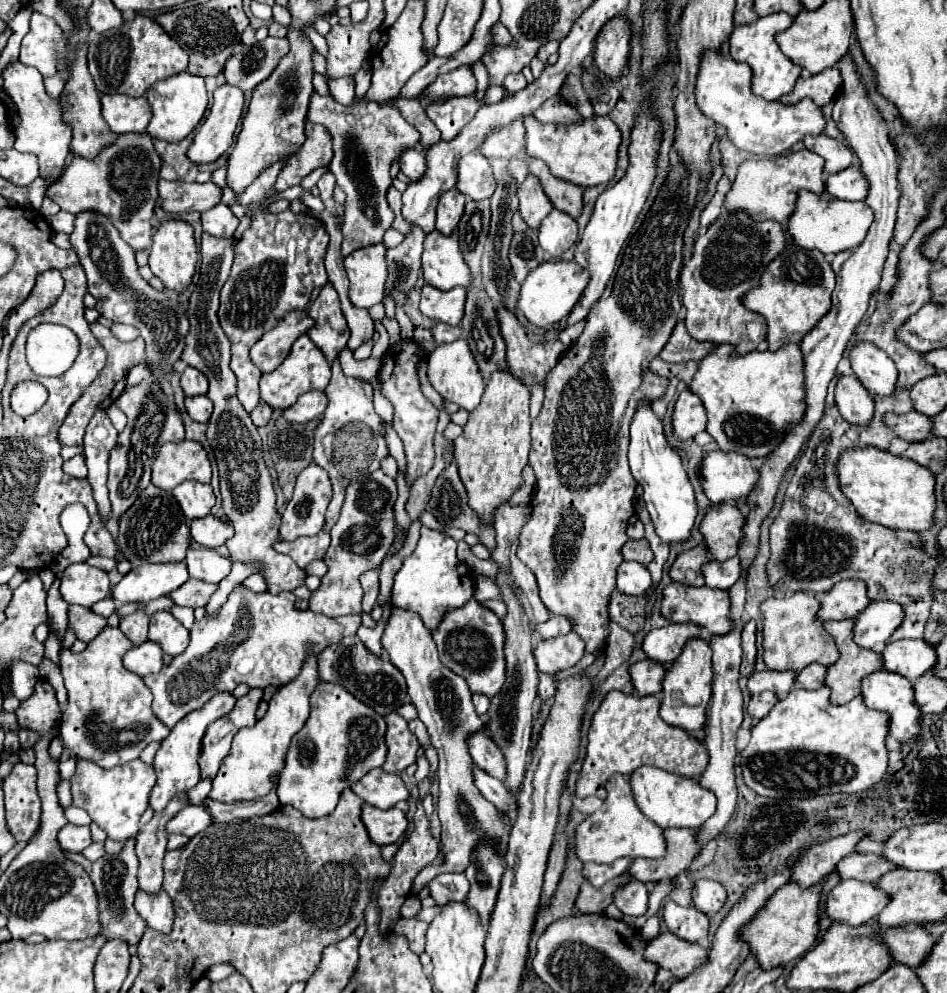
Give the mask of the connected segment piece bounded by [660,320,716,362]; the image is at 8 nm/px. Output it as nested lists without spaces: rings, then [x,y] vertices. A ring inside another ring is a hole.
[[[680,320],[676,324],[668,344],[660,352],[660,358],[666,360],[666,362],[700,362],[704,358],[704,354],[714,350],[714,348],[716,348],[716,344],[712,344],[712,342],[698,342],[698,340],[694,340],[686,332],[684,322]]]

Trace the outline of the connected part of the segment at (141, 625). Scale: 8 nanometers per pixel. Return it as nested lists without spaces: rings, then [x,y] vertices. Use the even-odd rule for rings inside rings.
[[[136,610],[120,620],[120,630],[132,640],[134,646],[148,640],[148,614],[144,610]]]

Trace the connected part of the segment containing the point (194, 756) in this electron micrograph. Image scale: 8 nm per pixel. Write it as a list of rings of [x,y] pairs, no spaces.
[[[222,692],[216,694],[204,708],[194,710],[194,714],[188,714],[186,718],[182,718],[182,722],[178,722],[178,726],[172,728],[170,736],[162,740],[162,746],[154,758],[154,770],[156,770],[156,786],[150,794],[150,808],[154,812],[160,812],[166,808],[168,800],[174,798],[178,792],[186,792],[190,788],[194,788],[200,780],[200,768],[198,768],[198,760],[202,754],[202,738],[204,732],[208,728],[208,724],[212,724],[214,720],[222,718],[224,714],[228,714],[234,708],[234,696],[230,692]]]

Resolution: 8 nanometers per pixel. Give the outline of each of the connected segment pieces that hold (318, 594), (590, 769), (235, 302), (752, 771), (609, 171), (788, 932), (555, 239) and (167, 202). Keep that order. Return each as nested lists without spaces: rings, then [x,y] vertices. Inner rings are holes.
[[[382,470],[362,474],[346,488],[344,504],[338,522],[330,530],[332,542],[326,558],[322,558],[328,566],[328,572],[320,578],[318,590],[310,594],[310,610],[326,614],[326,616],[344,616],[344,614],[360,614],[362,602],[362,586],[358,582],[360,574],[380,568],[392,540],[394,540],[394,502],[396,502],[396,482],[386,476]]]
[[[616,690],[606,694],[604,702],[600,704],[598,712],[592,716],[590,722],[586,758],[576,782],[578,798],[606,798],[604,786],[612,774],[630,776],[638,766],[644,764],[690,778],[702,776],[702,770],[708,762],[706,746],[702,746],[702,742],[686,730],[662,722],[658,710],[660,700],[656,696],[640,696],[638,692],[622,694]]]
[[[254,210],[250,214],[254,216],[252,224],[234,248],[232,272],[220,292],[218,310],[222,330],[232,342],[230,368],[238,380],[238,400],[248,412],[260,404],[258,380],[262,376],[248,356],[250,348],[264,332],[272,330],[286,312],[304,310],[314,288],[322,288],[328,282],[324,268],[328,234],[320,220],[292,212],[268,214],[264,210]]]
[[[822,686],[818,690],[806,690],[806,688],[794,688],[784,700],[780,700],[774,710],[770,710],[770,714],[766,718],[762,718],[754,728],[752,728],[752,738],[748,748],[740,754],[740,766],[742,766],[742,774],[744,774],[744,782],[750,790],[754,790],[760,796],[770,796],[770,798],[810,798],[810,796],[820,796],[820,794],[834,794],[834,792],[846,792],[846,794],[854,794],[854,792],[862,792],[868,790],[872,784],[880,782],[886,774],[888,768],[888,750],[886,750],[886,736],[888,736],[888,728],[890,728],[890,714],[882,714],[880,710],[870,710],[860,696],[856,696],[854,700],[850,700],[848,704],[836,706],[830,702],[830,688]]]
[[[526,118],[526,150],[532,158],[540,158],[548,164],[550,172],[564,182],[578,184],[582,188],[606,184],[616,174],[620,130],[610,118],[584,120],[574,126],[556,126],[542,124],[536,118]]]
[[[798,882],[784,884],[768,900],[768,904],[740,930],[742,940],[746,940],[750,944],[750,950],[752,950],[752,954],[756,954],[762,968],[768,970],[778,964],[792,962],[814,946],[818,932],[820,932],[818,920],[820,920],[822,886],[824,886],[824,882],[802,890],[802,886],[798,886]]]
[[[552,210],[540,226],[540,246],[552,258],[560,258],[578,240],[578,224],[562,210]]]
[[[160,180],[158,192],[164,198],[162,208],[166,212],[204,212],[214,208],[222,200],[222,188],[214,182],[198,184],[184,180]]]

